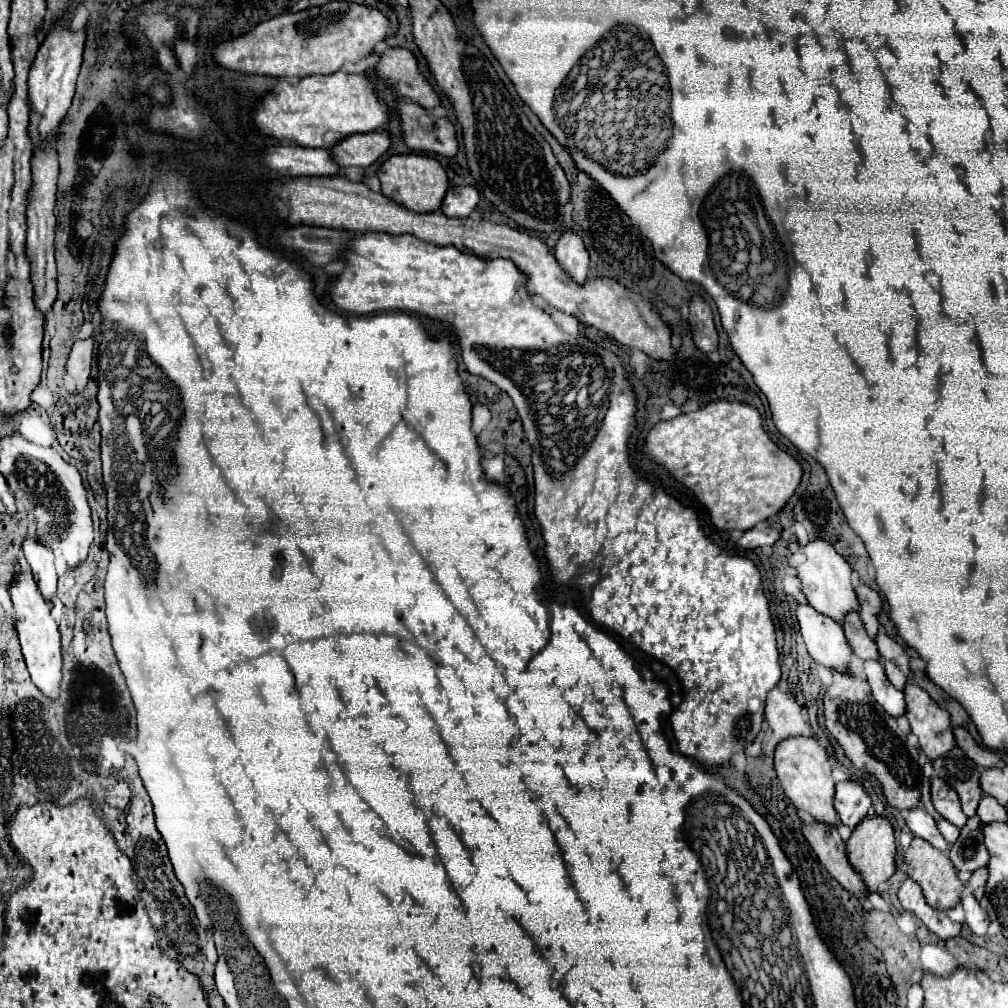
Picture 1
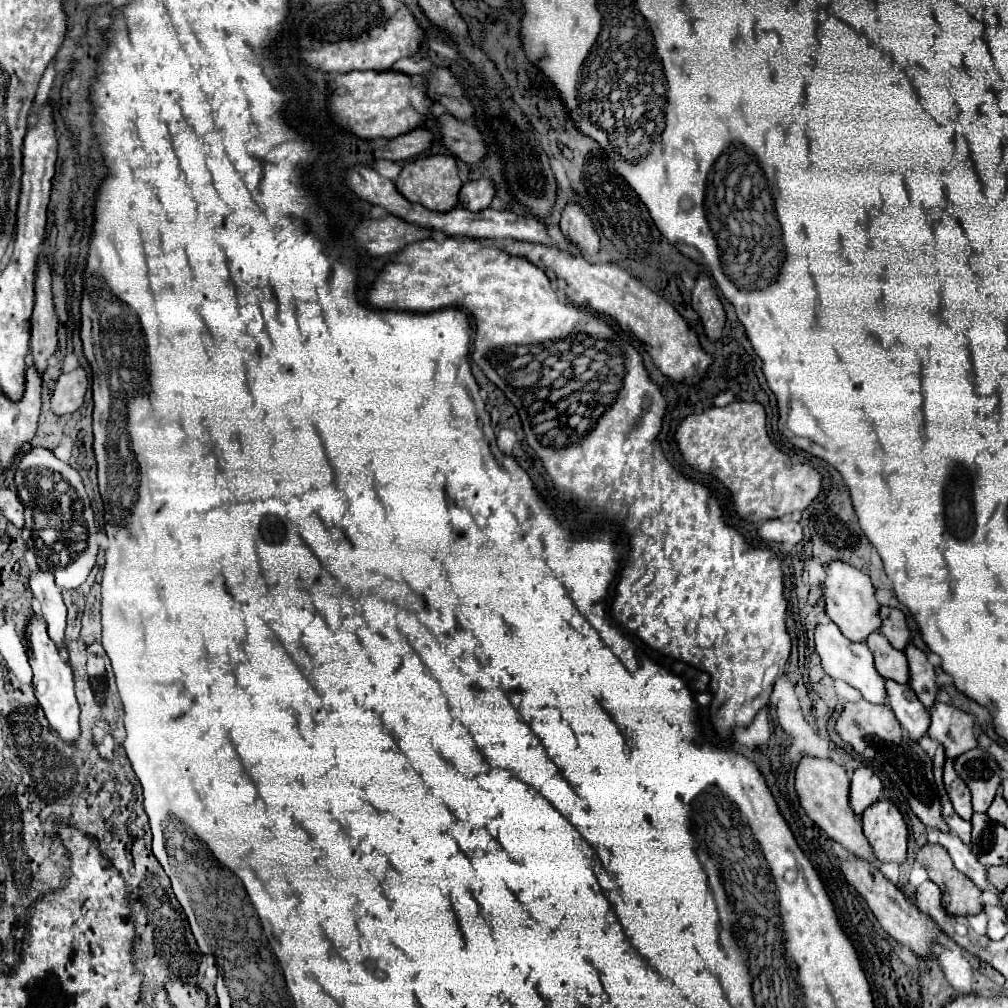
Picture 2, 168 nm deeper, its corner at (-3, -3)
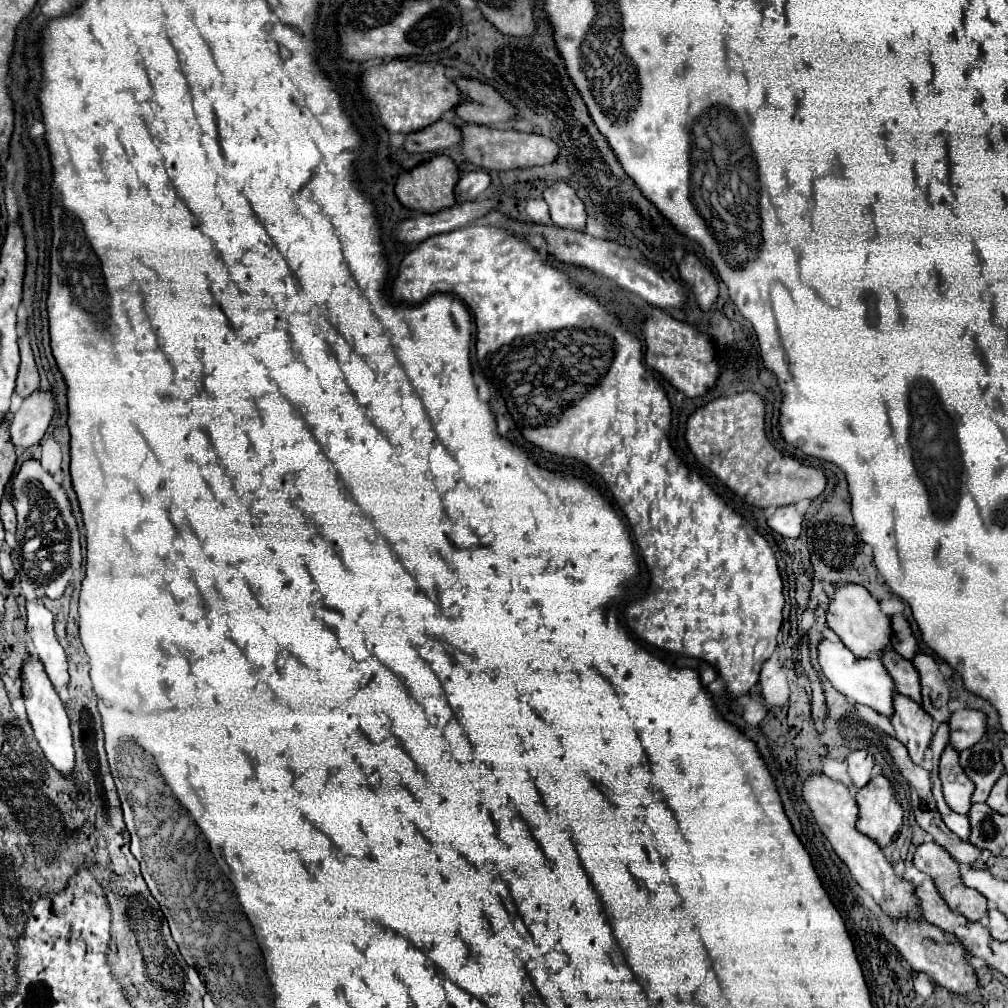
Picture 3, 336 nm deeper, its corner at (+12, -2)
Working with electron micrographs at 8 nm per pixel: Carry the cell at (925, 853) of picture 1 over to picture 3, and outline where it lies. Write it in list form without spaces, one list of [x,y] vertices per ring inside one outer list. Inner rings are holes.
[[[924,843],[916,849],[914,865],[930,873],[938,891],[946,899],[948,907],[956,913],[962,913],[970,921],[978,921],[988,913],[988,901],[978,891],[964,887],[960,883],[960,863],[944,851],[938,843]]]

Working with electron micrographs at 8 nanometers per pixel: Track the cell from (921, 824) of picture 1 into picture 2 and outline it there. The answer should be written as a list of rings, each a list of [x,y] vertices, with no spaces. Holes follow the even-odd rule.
[[[933,828],[933,830],[937,832],[937,844],[941,844],[949,852],[949,856],[951,856],[951,860],[953,860],[953,864],[955,864],[955,868],[959,872],[963,872],[965,876],[969,876],[975,882],[977,888],[981,888],[981,890],[989,888],[991,892],[999,894],[991,884],[987,884],[987,880],[985,880],[987,868],[977,862],[977,856],[971,852],[969,846],[965,846],[951,830],[949,832],[937,830],[937,828]]]

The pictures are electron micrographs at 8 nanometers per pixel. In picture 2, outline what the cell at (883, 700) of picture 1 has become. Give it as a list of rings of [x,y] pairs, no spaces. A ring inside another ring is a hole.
[[[885,680],[885,684],[887,700],[895,718],[899,720],[905,734],[917,742],[929,728],[929,714],[925,706],[917,700],[913,690],[907,688],[907,684],[897,684],[895,680]]]

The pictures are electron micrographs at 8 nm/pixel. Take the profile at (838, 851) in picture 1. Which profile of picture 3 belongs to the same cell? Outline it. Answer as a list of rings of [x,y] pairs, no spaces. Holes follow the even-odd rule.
[[[878,915],[878,921],[882,927],[884,939],[890,941],[900,951],[900,955],[910,963],[910,967],[914,971],[926,973],[936,985],[940,985],[956,995],[968,995],[980,987],[978,975],[966,957],[968,951],[952,933],[938,929],[938,927],[930,925],[928,921],[912,921],[912,919],[892,921],[892,919],[886,919],[886,915]]]

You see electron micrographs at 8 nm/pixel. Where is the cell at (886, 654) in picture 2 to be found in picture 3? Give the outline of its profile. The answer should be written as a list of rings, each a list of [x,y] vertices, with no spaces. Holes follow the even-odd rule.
[[[888,649],[882,655],[884,667],[888,669],[888,673],[892,675],[892,679],[896,679],[896,687],[898,693],[914,699],[916,703],[920,703],[922,695],[920,695],[920,675],[916,671],[916,667],[912,667],[912,661],[904,659],[900,653],[896,653],[894,649]]]

